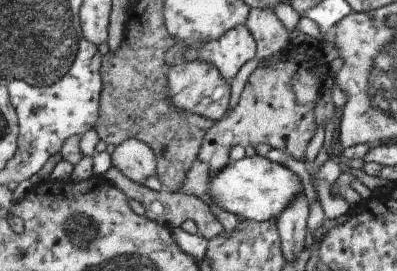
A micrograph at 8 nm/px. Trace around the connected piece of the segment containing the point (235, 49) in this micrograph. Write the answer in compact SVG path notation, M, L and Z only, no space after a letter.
M235 26L215 42L207 42L203 48L197 48L195 58L217 68L223 82L231 82L237 70L255 54L255 42L247 26Z

